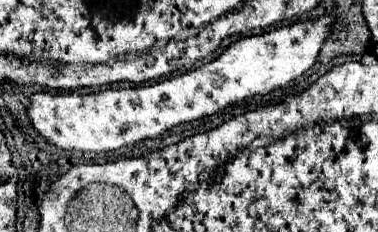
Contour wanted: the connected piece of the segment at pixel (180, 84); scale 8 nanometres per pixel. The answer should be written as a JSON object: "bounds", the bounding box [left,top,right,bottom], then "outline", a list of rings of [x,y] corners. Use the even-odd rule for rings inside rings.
{"bounds":[28,16,332,152],"outline":[[[322,16],[314,22],[296,22],[266,34],[240,38],[232,42],[214,62],[152,86],[120,90],[106,88],[84,96],[77,92],[38,92],[30,100],[28,116],[32,126],[58,148],[82,152],[118,150],[146,138],[156,138],[178,124],[210,116],[246,98],[284,88],[316,62],[320,46],[330,32],[330,24],[332,16]]]}

